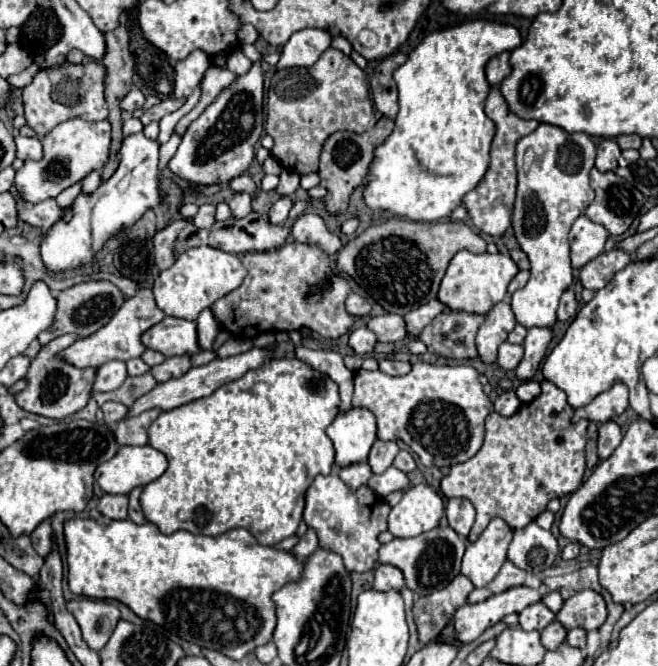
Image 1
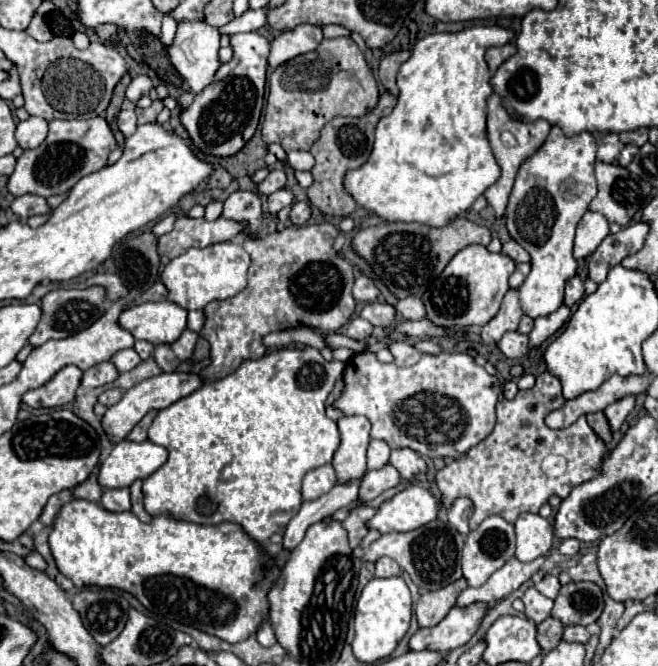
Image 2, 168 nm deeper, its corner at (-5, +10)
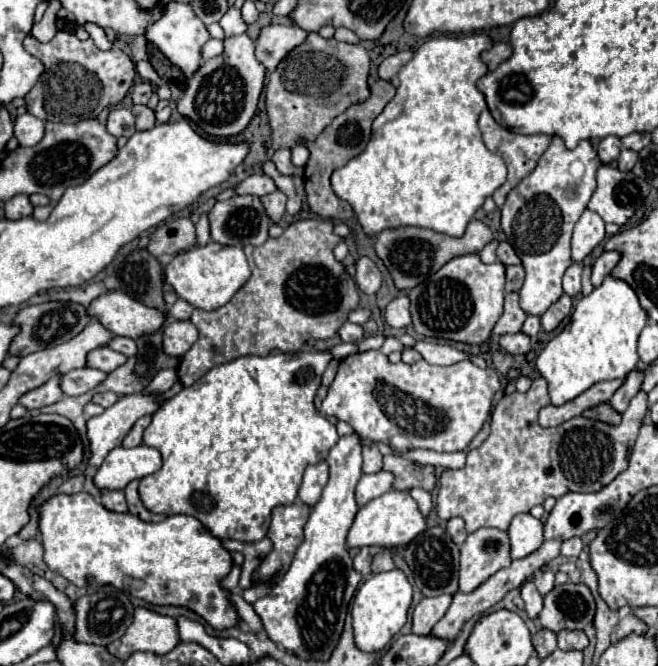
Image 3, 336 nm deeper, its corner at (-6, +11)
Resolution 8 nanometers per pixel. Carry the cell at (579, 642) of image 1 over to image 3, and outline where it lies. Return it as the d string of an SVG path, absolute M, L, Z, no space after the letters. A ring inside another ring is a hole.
M579 630L579 632L559 632L559 648L561 650L585 650L589 640L587 636Z

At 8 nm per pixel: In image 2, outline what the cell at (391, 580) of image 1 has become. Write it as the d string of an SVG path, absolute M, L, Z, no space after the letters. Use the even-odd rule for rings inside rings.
M380 557L376 561L376 577L394 577L394 575L402 575L400 565L390 557Z

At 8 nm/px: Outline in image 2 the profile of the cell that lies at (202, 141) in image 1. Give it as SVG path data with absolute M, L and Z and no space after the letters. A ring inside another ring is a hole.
M252 31L230 35L230 45L234 49L234 59L224 63L214 75L216 81L198 93L194 103L180 113L180 123L188 131L192 143L204 155L214 157L232 157L252 139L264 103L270 40Z

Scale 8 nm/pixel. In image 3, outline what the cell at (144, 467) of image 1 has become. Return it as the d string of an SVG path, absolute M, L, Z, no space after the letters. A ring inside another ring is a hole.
M141 444L137 448L117 446L107 454L107 458L103 460L101 468L97 470L93 482L99 490L123 490L131 480L141 480L141 478L157 472L159 468L161 468L161 454L155 448L149 448L145 444Z

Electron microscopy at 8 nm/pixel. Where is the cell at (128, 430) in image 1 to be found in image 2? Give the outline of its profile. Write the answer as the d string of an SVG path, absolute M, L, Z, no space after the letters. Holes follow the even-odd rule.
M156 409L148 411L148 413L142 417L142 421L128 433L128 439L130 439L130 441L146 441L146 439L148 439L148 427L152 425L156 413L158 413Z

